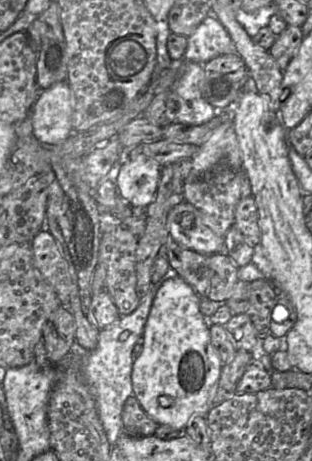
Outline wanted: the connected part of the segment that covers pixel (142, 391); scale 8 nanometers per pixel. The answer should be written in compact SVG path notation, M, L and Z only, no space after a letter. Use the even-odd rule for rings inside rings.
M170 274L159 285L147 318L143 338L143 349L134 360L132 387L136 398L145 413L159 425L166 424L184 431L189 419L195 415L207 416L213 406L217 381L223 362L211 343L208 318L200 312L200 296L193 287L177 274ZM161 397L172 398L172 404L164 406Z

